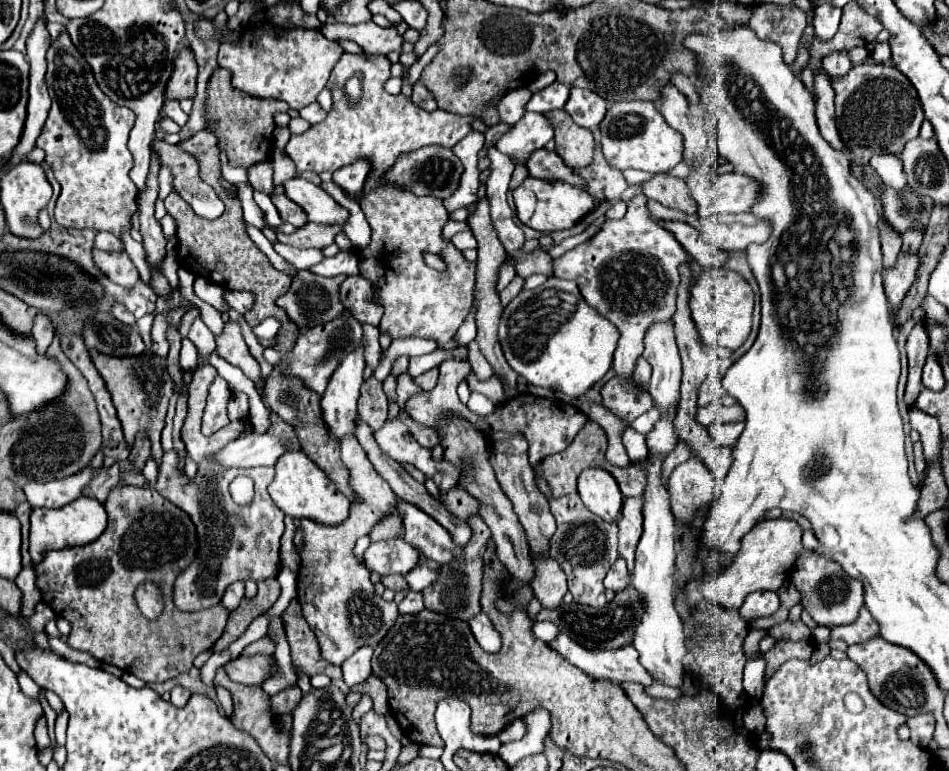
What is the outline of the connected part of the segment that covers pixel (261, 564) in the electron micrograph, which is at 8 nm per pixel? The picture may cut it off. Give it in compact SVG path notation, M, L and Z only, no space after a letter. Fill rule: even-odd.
M210 364L198 368L192 373L190 396L188 396L188 416L180 430L180 436L186 444L186 452L198 464L198 474L194 478L186 478L178 470L176 452L164 452L162 466L158 472L156 490L164 498L168 498L174 506L190 514L190 520L196 526L198 534L198 556L190 566L178 576L174 584L174 604L184 612L204 610L210 606L220 604L224 590L236 580L254 580L262 582L274 578L280 570L280 536L284 532L284 514L274 506L268 484L274 478L274 468L224 468L214 460L200 460L198 444L206 444L210 440L202 440L204 434L200 432L202 412L208 398L208 386L218 375ZM196 444L196 448L194 448ZM246 474L254 480L254 500L248 506L238 506L230 492L228 484L238 476Z

